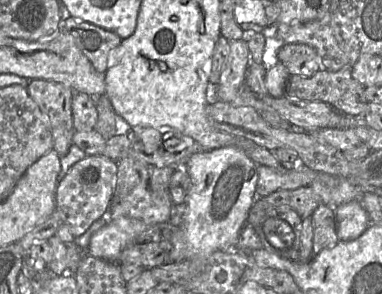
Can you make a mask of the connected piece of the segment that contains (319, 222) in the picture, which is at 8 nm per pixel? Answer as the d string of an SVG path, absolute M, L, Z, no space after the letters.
M320 204L312 215L313 220L313 253L333 248L338 242L335 208Z

